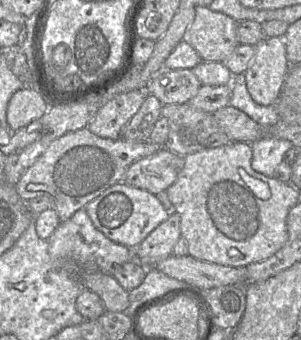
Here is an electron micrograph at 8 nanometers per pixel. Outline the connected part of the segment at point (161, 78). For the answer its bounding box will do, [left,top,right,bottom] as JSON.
[145,69,202,105]

